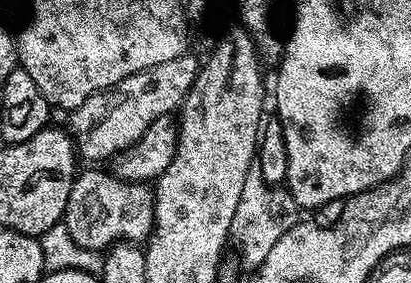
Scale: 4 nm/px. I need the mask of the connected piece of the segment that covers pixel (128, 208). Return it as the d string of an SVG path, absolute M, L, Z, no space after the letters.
M110 170L87 171L76 174L75 184L69 193L69 201L65 205L65 213L61 222L69 229L69 235L77 245L81 245L90 251L102 252L112 243L120 241L143 241L151 234L151 227L155 224L153 209L155 208L155 196L152 188L143 181L120 179L111 174Z

